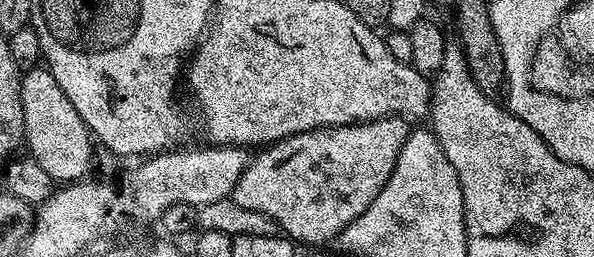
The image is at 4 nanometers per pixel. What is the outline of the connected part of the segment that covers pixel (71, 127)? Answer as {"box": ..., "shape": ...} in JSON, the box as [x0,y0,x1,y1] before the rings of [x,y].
{"box":[20,68,94,184],"shape":[[[33,68],[20,75],[20,99],[24,121],[24,142],[31,161],[46,172],[56,184],[81,181],[92,162],[94,139],[88,125],[78,116],[74,104],[66,100],[66,92],[58,88],[58,80],[46,68]]]}

